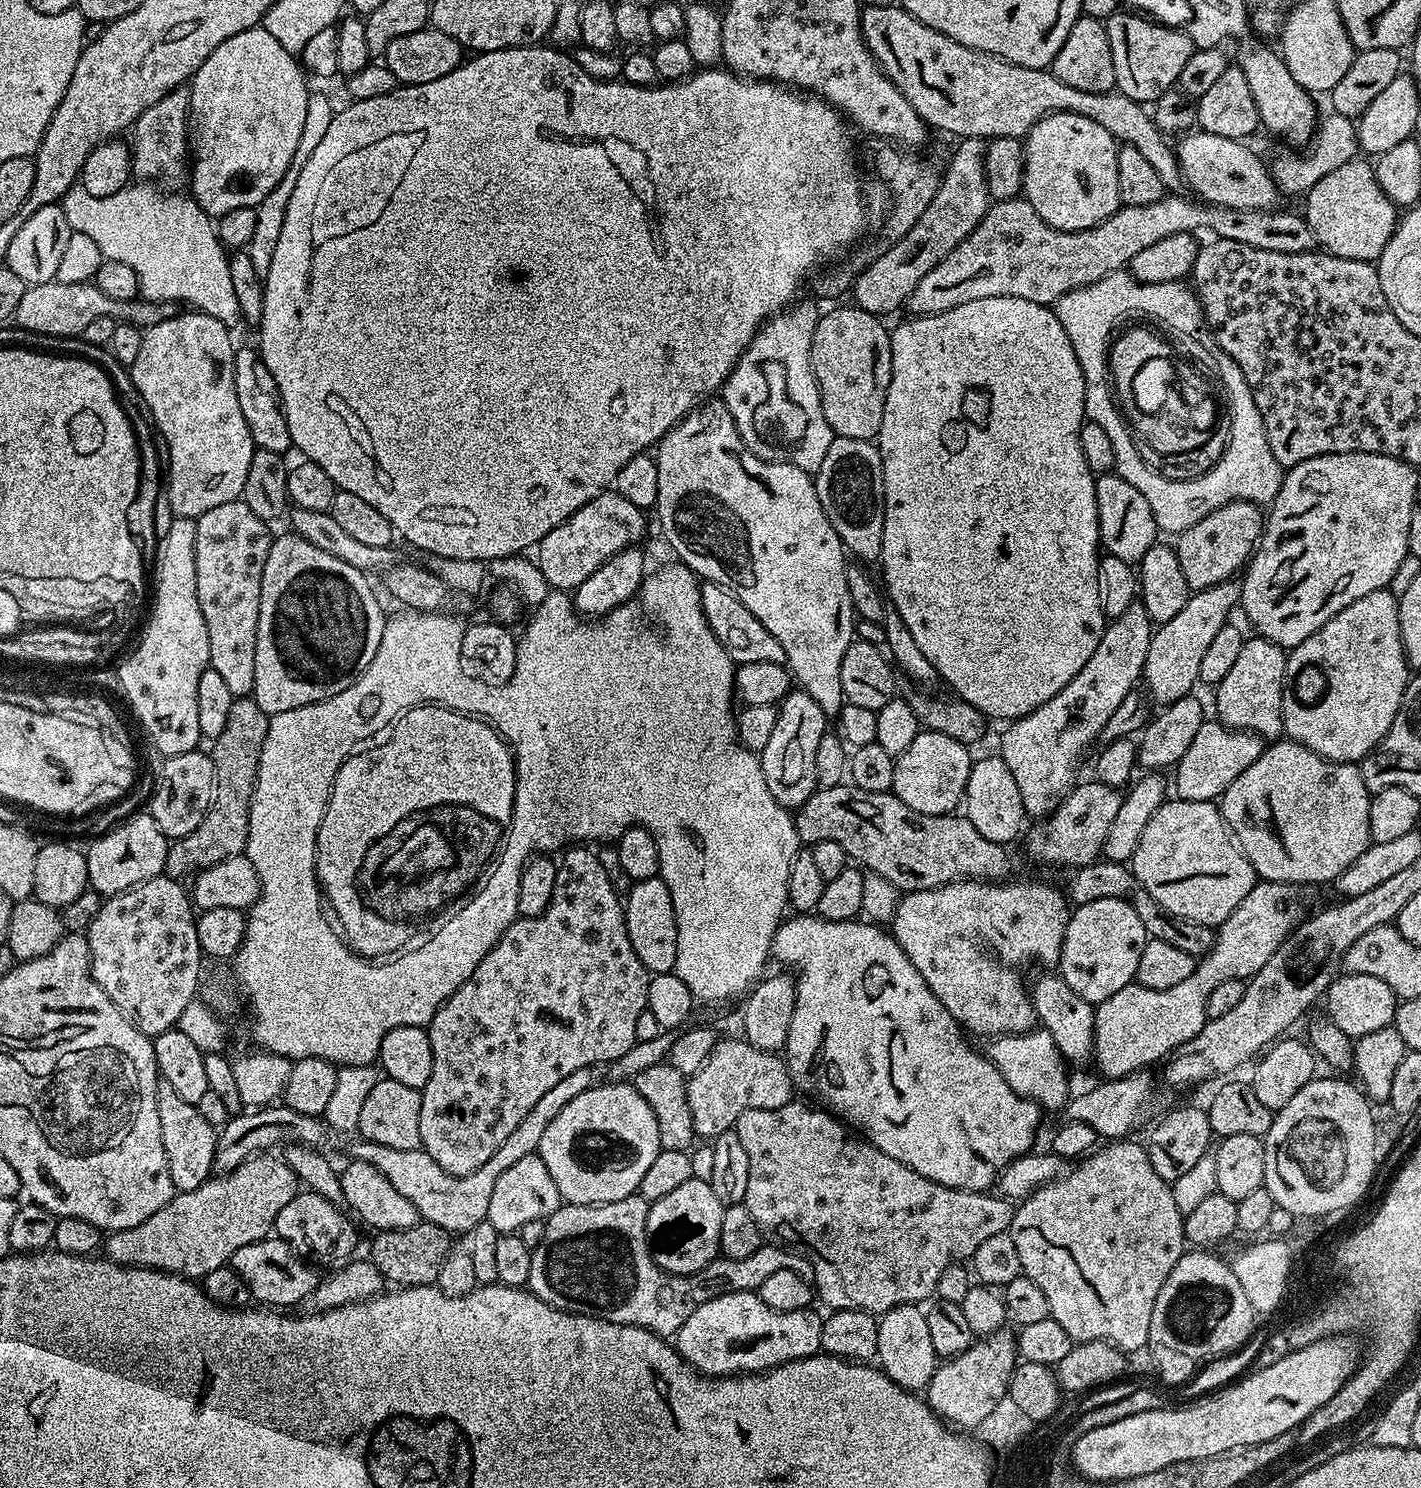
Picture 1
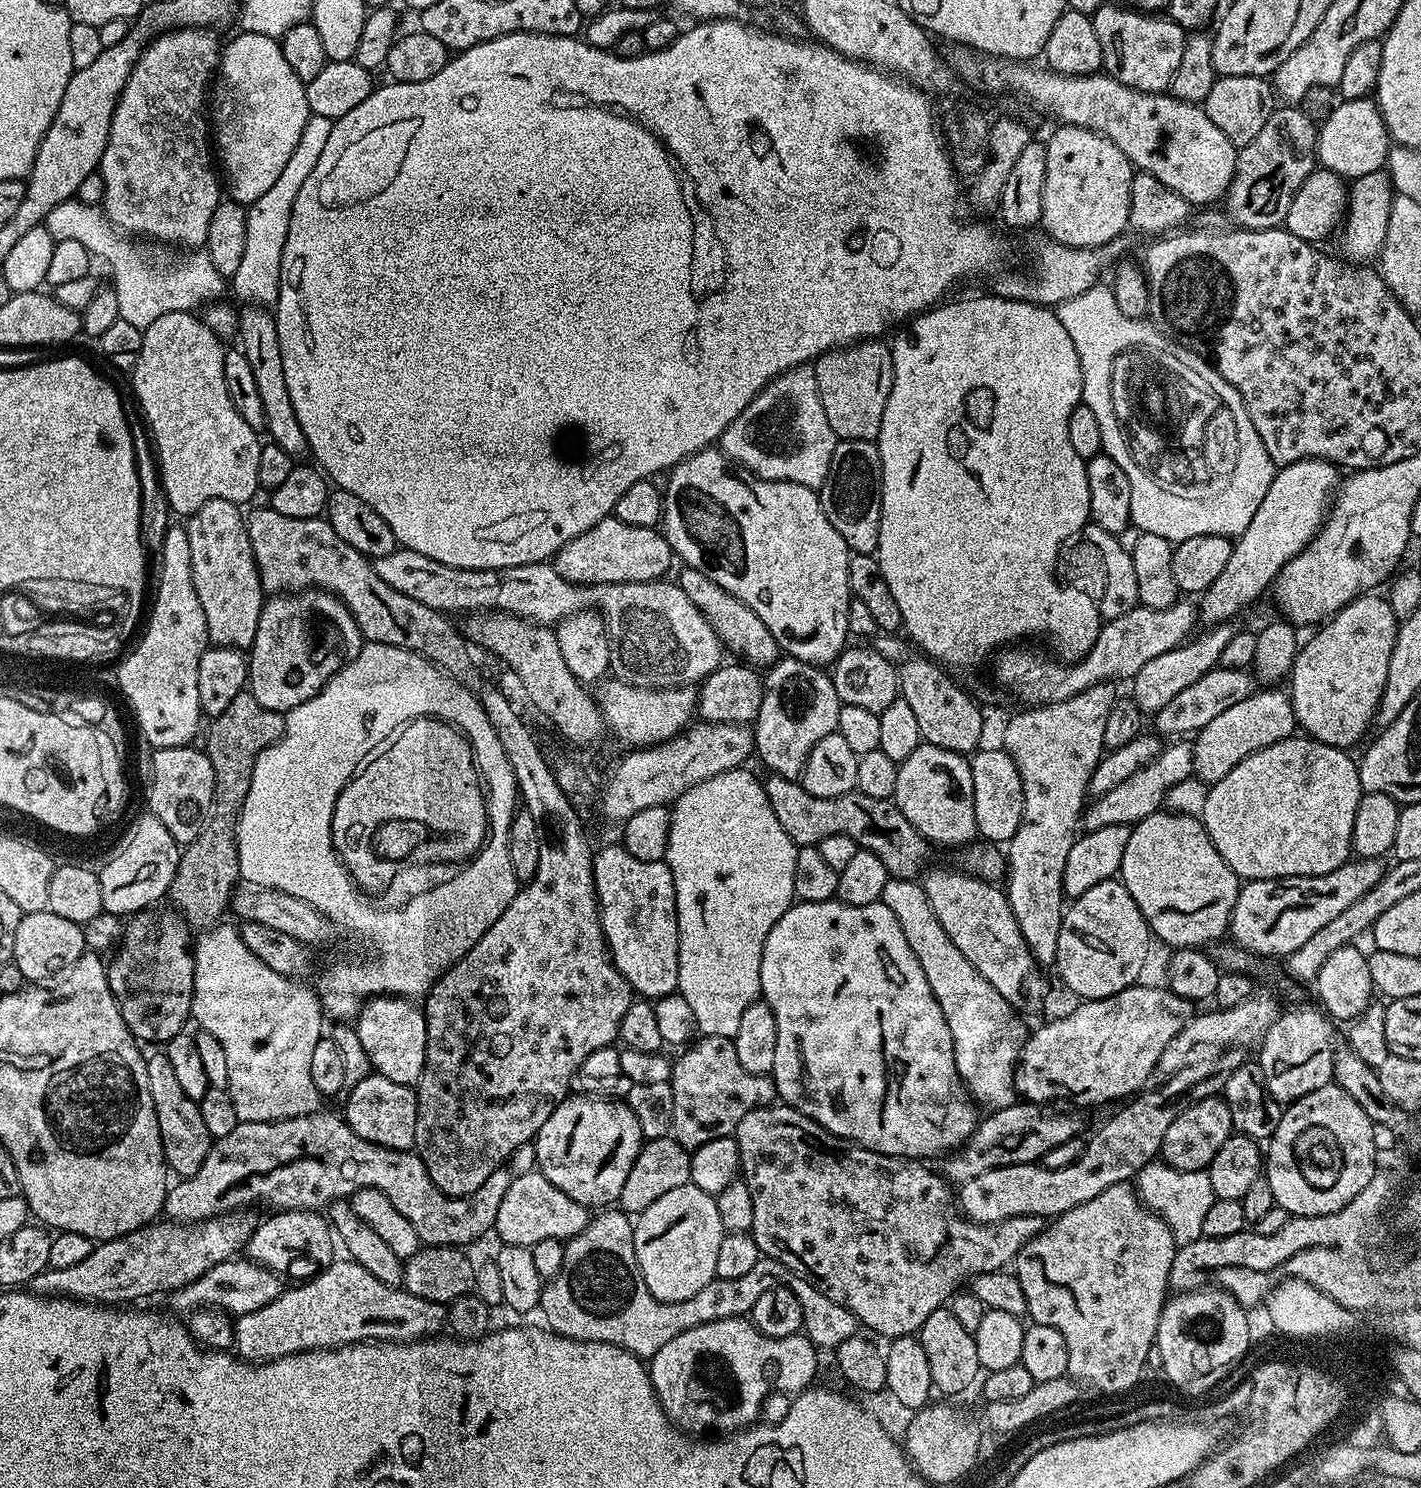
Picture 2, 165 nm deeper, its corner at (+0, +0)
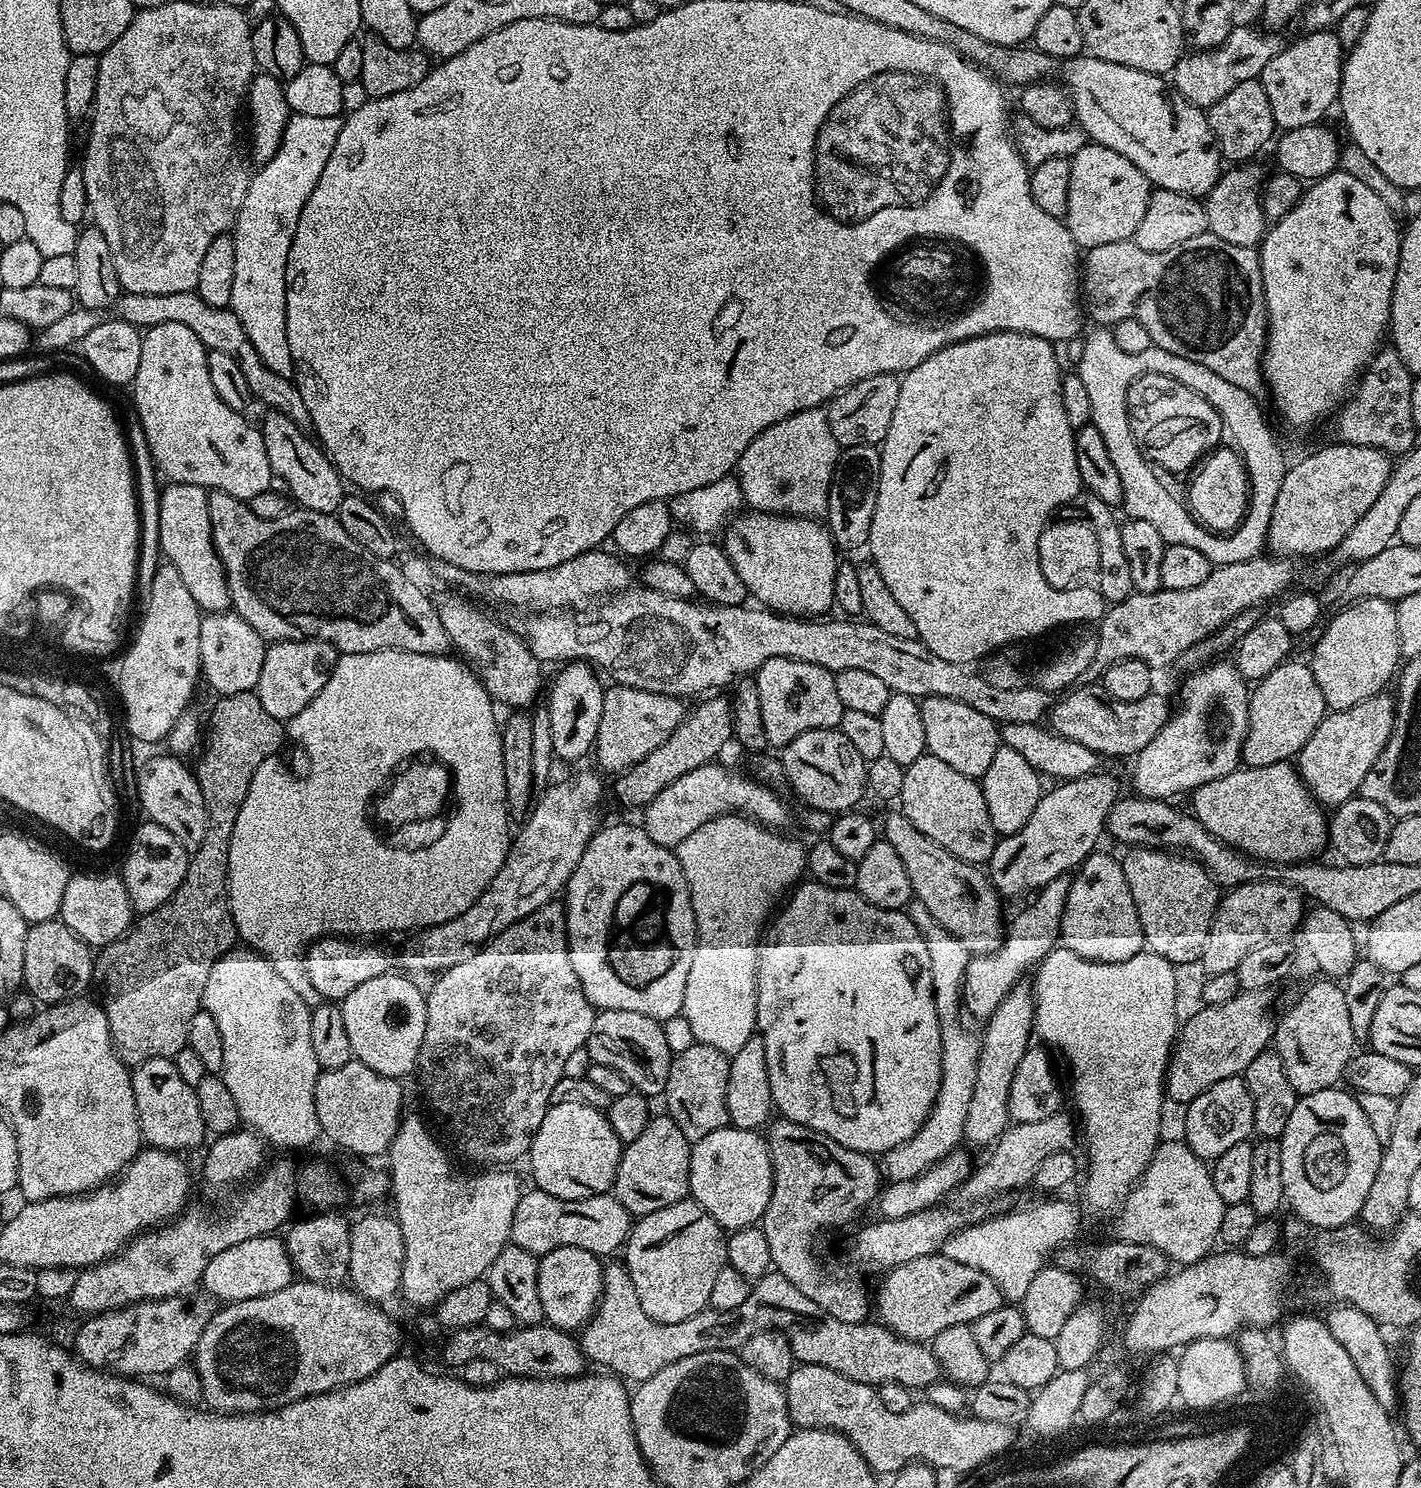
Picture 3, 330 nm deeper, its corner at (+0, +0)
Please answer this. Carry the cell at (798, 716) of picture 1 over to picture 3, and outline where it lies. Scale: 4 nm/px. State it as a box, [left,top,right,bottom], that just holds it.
[754,658,844,750]

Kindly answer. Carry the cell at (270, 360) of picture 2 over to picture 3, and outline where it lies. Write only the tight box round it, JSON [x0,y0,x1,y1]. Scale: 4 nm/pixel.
[259,410,346,513]

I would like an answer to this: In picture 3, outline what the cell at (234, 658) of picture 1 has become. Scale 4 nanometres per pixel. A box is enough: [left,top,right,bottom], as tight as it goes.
[158,483,232,613]

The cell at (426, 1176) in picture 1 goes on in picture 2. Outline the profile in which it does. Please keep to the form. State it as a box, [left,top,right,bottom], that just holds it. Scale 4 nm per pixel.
[163,1110,513,1246]

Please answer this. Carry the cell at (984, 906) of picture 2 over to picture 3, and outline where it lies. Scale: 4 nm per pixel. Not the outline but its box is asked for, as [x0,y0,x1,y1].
[882,810,1004,956]

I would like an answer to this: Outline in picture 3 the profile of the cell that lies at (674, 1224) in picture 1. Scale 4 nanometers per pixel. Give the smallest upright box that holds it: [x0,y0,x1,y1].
[622,1198,727,1325]

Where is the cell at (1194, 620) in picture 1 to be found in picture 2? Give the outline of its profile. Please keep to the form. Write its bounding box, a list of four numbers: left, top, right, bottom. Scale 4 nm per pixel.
[1198,460,1342,626]

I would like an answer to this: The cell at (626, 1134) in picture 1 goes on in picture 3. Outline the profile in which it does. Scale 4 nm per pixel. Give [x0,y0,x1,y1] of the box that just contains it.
[530,1101,622,1200]

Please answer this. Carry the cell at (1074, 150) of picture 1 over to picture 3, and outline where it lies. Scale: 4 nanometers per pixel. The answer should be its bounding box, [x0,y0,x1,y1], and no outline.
[1062,142,1154,249]

